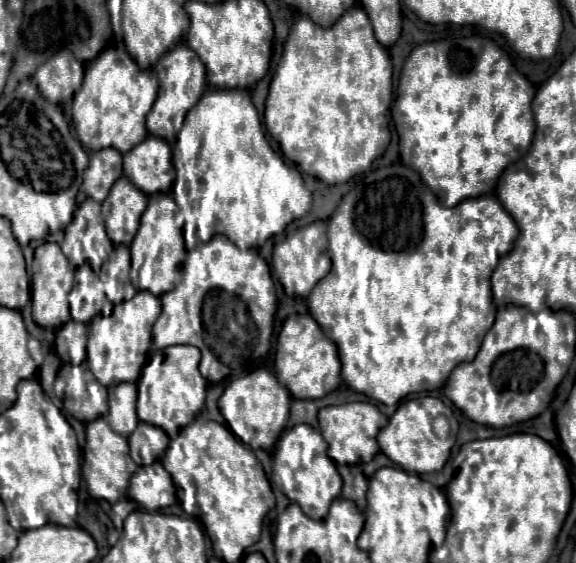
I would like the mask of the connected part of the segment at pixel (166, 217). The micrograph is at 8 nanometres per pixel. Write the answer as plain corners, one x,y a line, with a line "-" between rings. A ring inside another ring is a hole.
156,193
149,196
148,210
140,218
140,230
129,246
131,254
131,271
138,271
138,290
148,290
154,296
168,292
182,276
182,262
186,256
182,228
176,224
178,206
169,194

